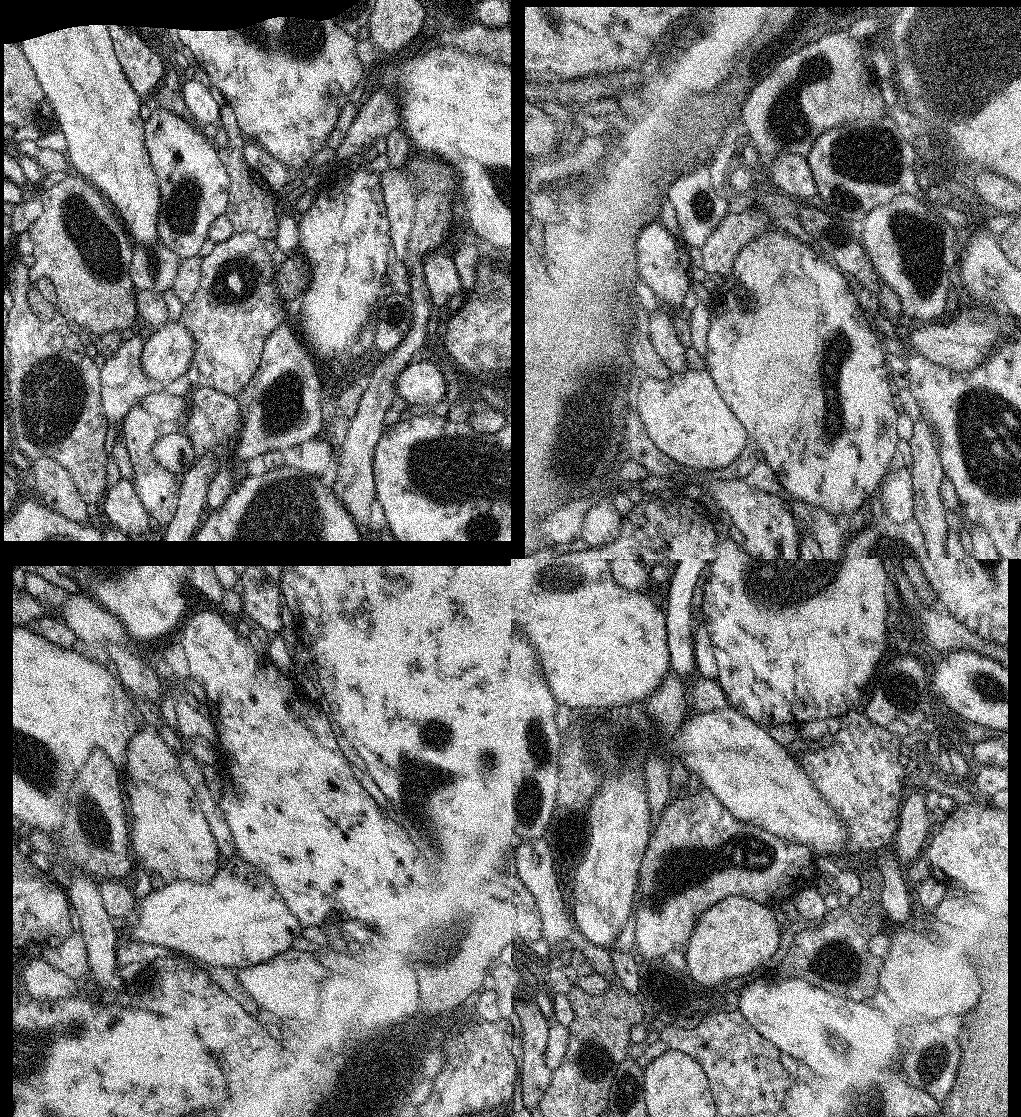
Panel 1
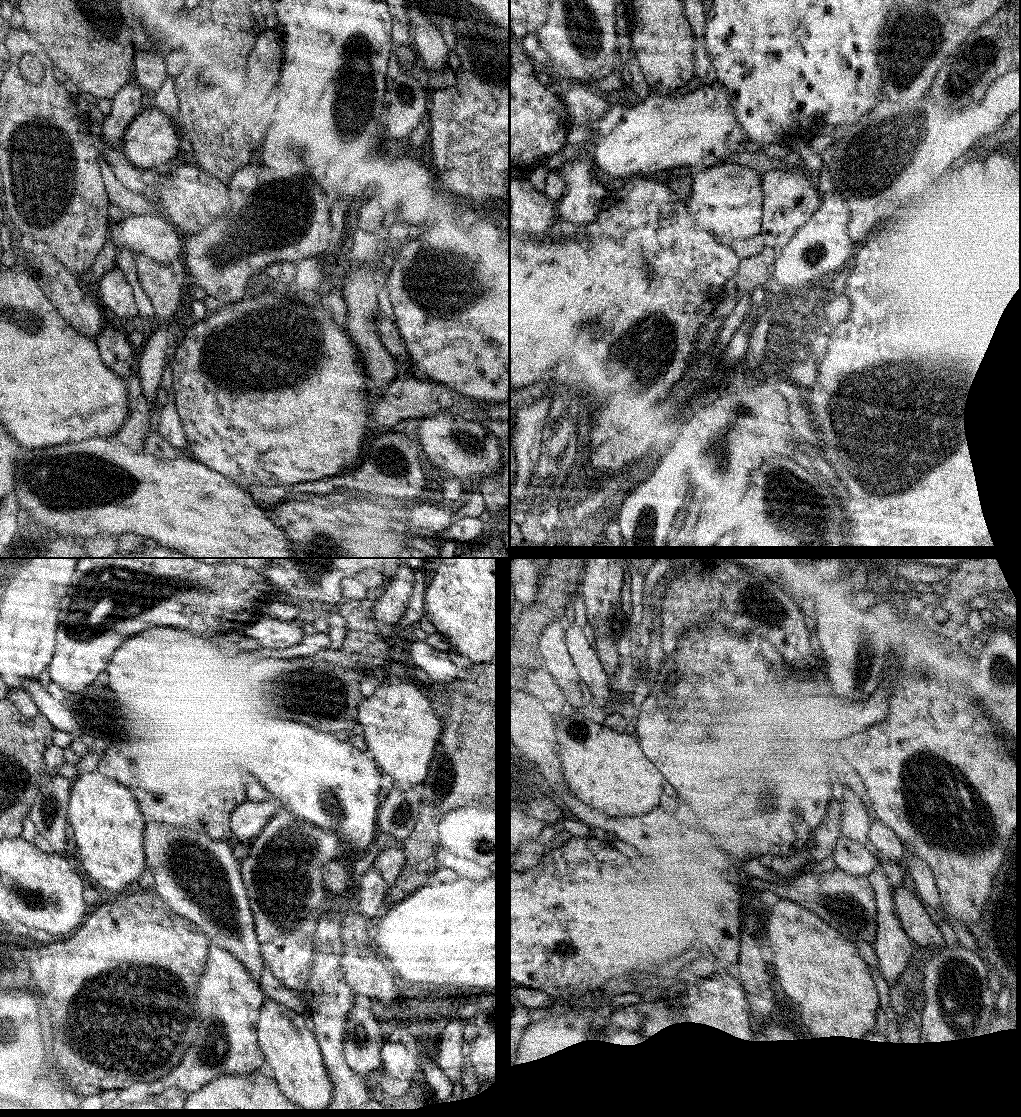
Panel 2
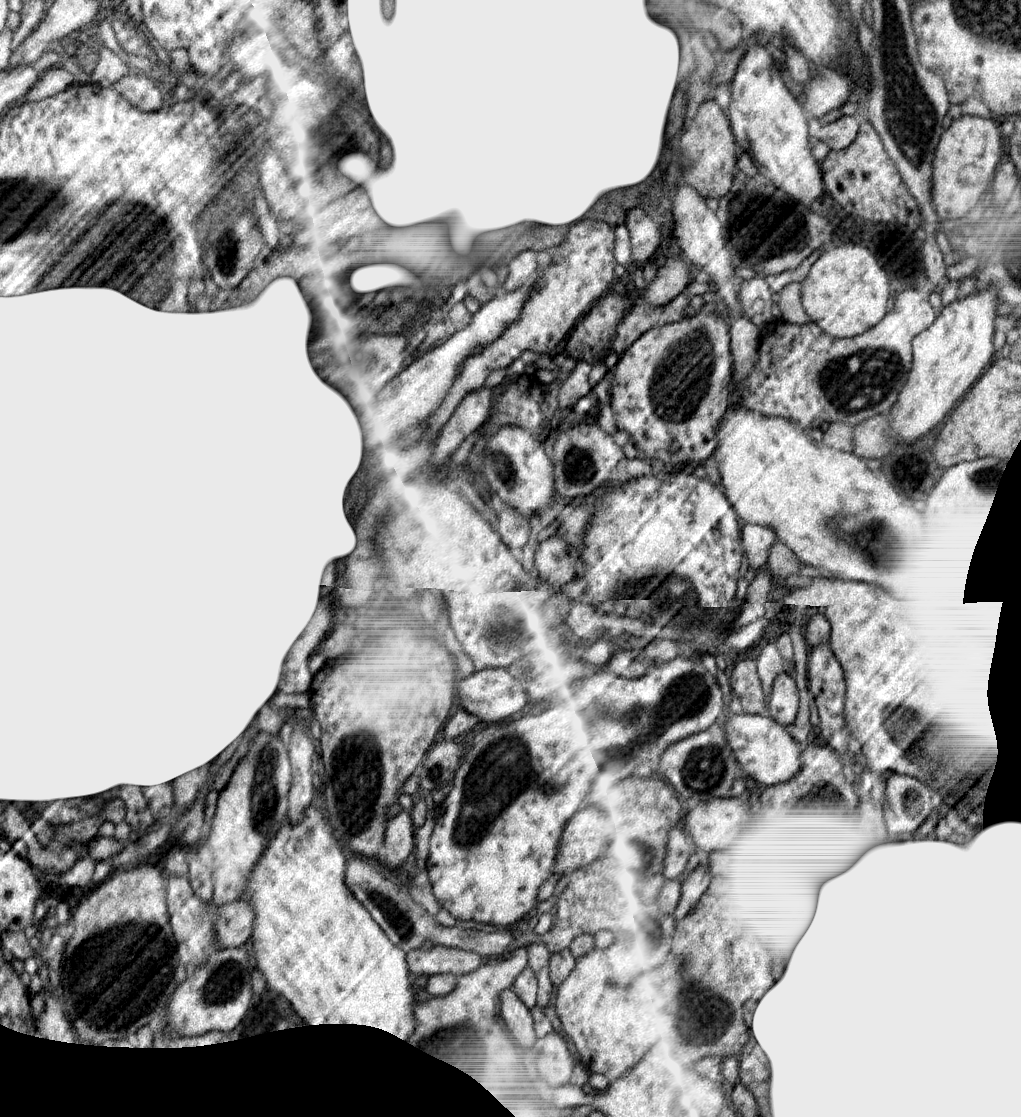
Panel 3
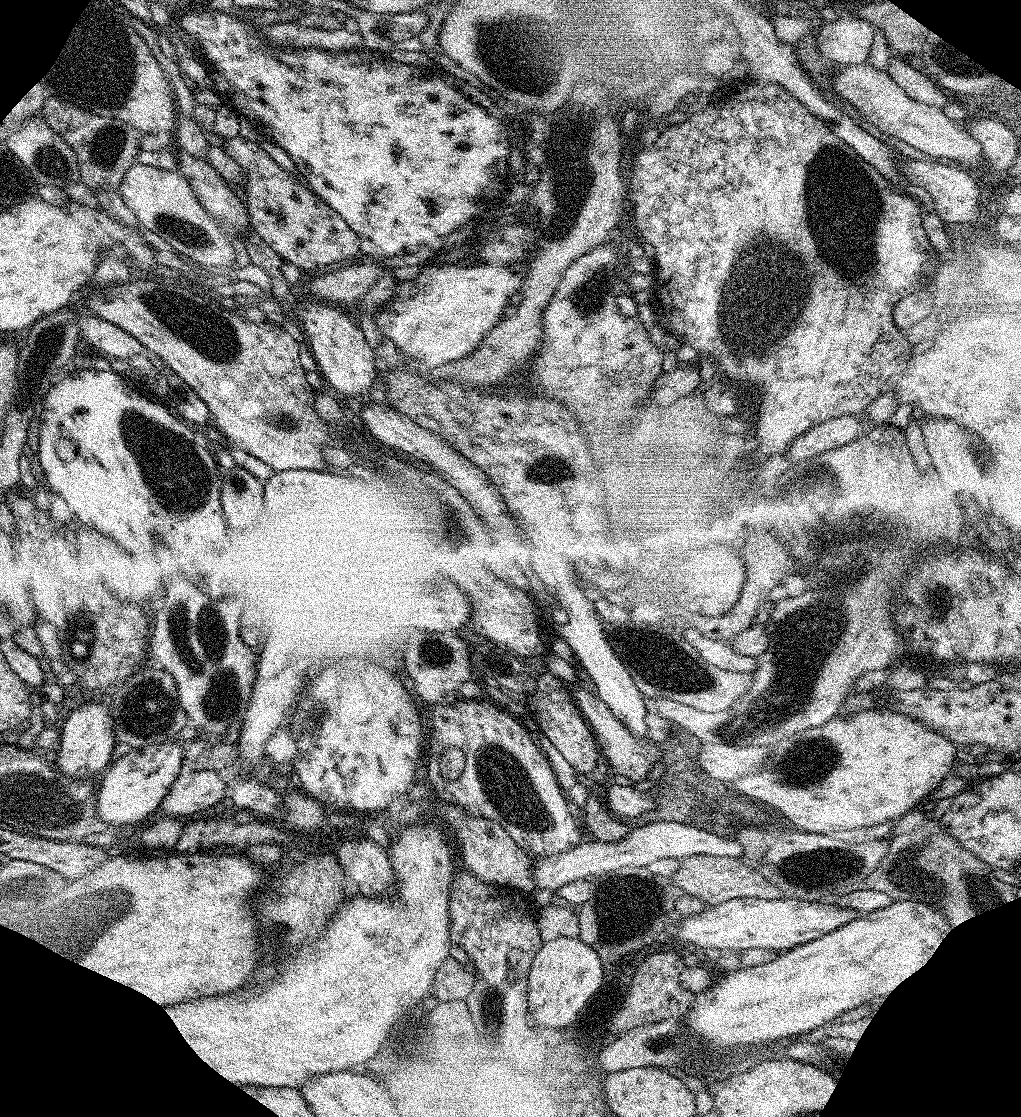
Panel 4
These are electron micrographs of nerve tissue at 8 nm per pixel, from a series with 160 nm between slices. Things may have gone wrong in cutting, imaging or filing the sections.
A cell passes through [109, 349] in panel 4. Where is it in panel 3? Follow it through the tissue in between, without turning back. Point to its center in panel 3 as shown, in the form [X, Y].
[399, 841]

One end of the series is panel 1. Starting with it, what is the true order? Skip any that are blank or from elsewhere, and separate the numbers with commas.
1, 2, 3, 4

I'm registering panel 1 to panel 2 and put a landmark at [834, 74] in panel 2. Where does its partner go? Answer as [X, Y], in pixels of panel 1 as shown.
[361, 881]

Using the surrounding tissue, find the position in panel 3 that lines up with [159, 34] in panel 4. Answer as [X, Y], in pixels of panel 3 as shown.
[75, 903]

